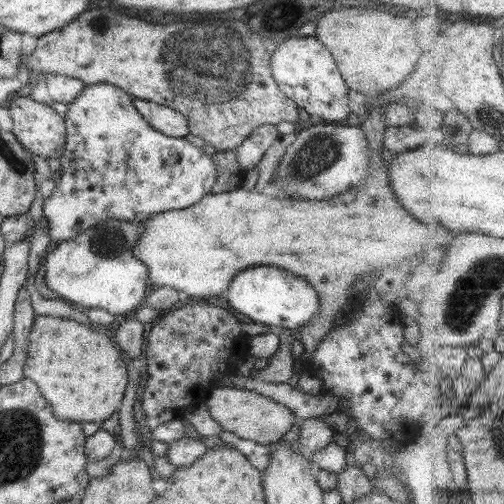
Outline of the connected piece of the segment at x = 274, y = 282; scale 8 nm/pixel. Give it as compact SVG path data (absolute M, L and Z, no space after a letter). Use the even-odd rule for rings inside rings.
M264 265L240 270L228 288L227 301L255 323L268 325L277 331L304 326L320 308L318 293L306 280L280 267Z

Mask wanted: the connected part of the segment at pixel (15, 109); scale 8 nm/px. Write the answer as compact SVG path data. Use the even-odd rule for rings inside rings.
M30 96L18 97L12 101L9 111L13 118L12 133L26 150L33 155L42 156L42 158L61 158L67 146L67 130L64 119L52 106L37 102Z

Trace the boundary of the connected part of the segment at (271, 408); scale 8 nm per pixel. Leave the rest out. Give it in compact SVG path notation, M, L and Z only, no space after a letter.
M214 386L205 399L210 415L223 430L233 432L238 438L252 440L258 444L272 444L278 442L294 422L297 416L286 406L278 404L274 399L256 393L250 389L238 388L236 386Z

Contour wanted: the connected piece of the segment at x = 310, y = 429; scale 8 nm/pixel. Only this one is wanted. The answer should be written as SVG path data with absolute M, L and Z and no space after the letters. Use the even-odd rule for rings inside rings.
M320 417L303 419L299 439L302 448L299 454L303 458L311 459L316 450L333 442L333 431L333 427Z

